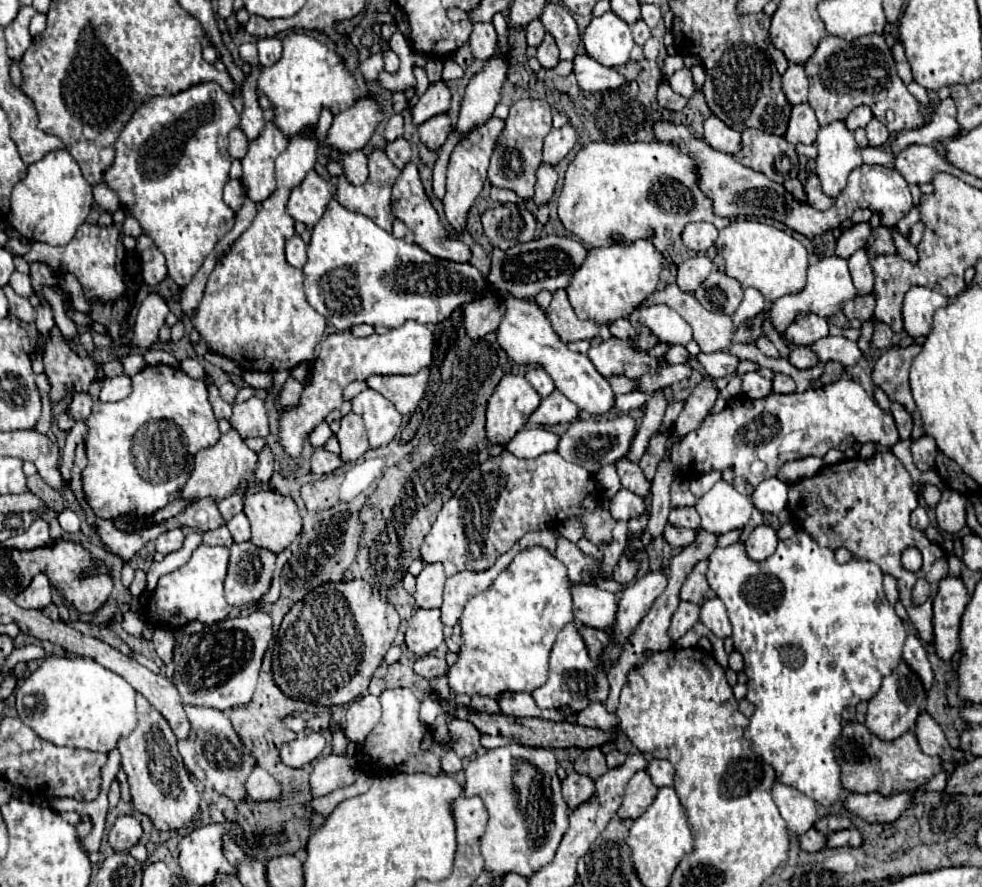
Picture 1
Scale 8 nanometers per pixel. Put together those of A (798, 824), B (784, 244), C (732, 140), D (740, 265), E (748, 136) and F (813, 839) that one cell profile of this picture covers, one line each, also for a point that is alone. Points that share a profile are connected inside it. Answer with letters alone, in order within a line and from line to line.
A
B D
C
E
F

